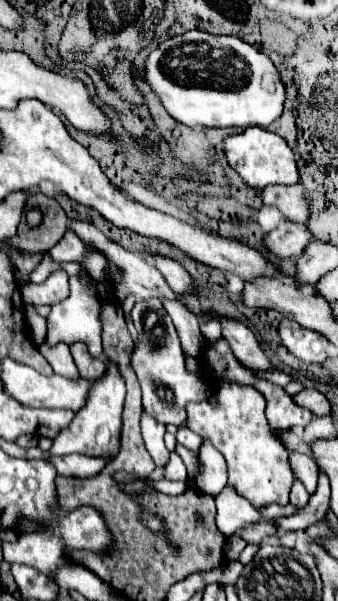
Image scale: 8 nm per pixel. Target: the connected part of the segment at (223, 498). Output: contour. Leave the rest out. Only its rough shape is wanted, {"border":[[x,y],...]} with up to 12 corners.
{"border":[[230,489],[216,497],[216,527],[224,537],[260,519]]}

